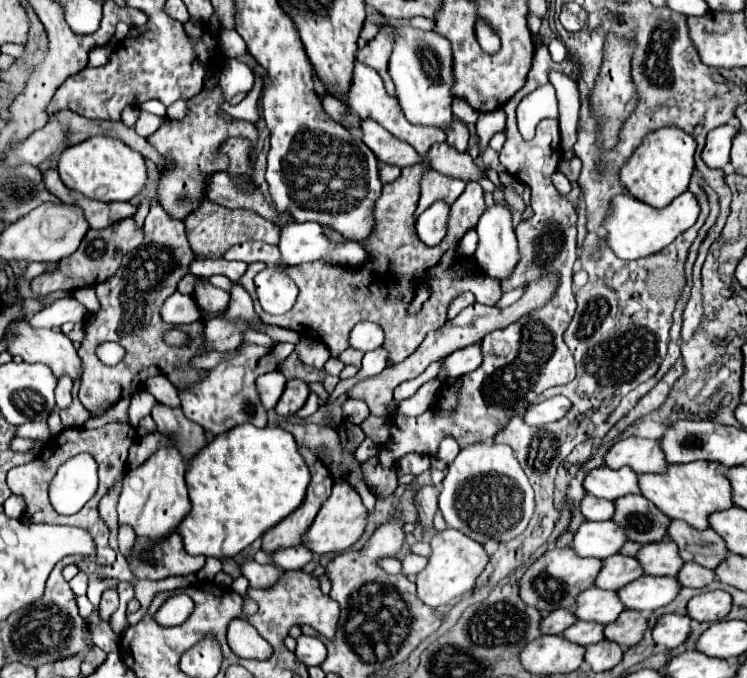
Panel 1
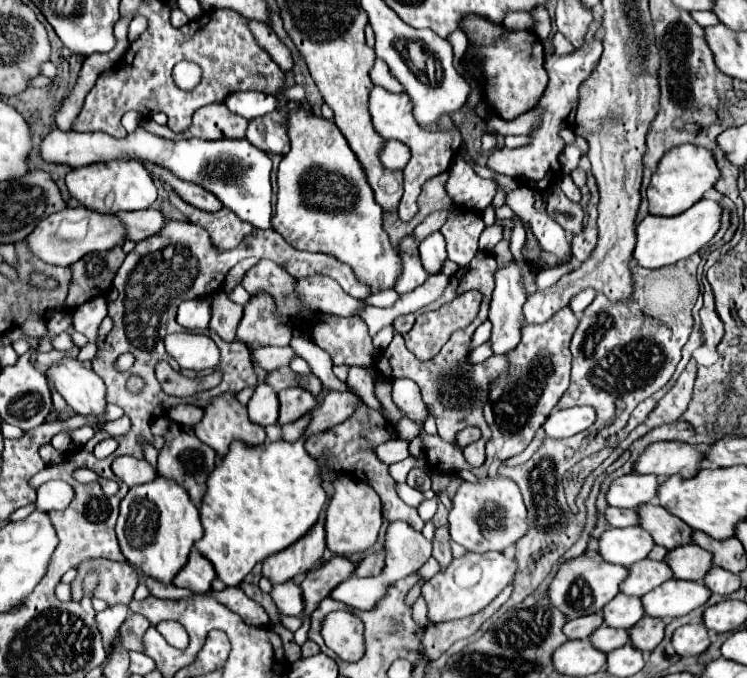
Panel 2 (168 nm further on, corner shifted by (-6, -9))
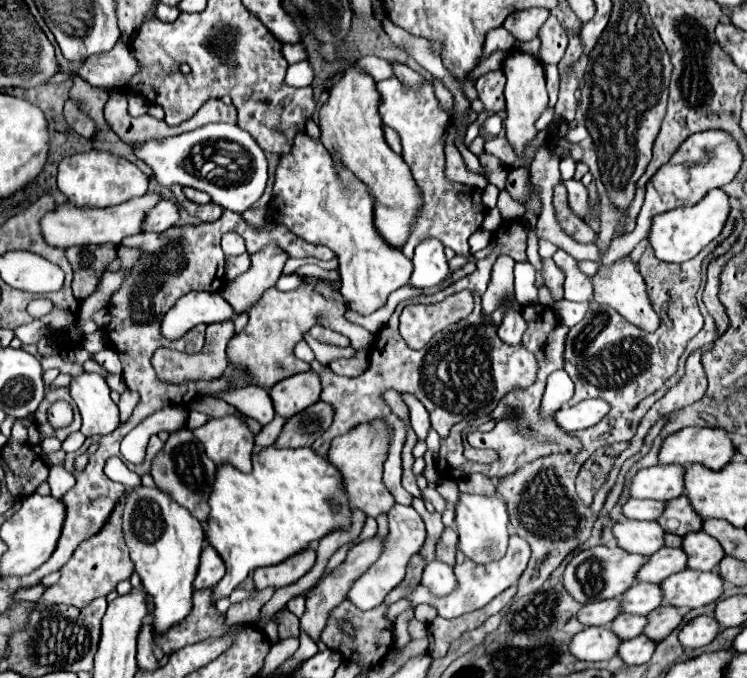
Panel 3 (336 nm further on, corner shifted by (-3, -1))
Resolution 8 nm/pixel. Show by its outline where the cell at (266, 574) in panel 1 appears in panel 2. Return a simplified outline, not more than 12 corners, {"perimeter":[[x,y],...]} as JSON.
{"perimeter":[[293,579],[273,585],[279,613],[297,617],[305,607]]}

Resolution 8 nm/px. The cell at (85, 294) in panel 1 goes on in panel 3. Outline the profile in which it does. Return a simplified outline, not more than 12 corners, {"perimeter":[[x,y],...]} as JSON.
{"perimeter":[[106,348],[93,360],[108,372],[121,374],[118,354]]}

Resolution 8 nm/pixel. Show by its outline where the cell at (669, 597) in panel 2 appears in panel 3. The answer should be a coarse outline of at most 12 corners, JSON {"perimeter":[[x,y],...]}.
{"perimeter":[[684,569],[662,581],[664,605],[682,611],[720,599],[716,569]]}

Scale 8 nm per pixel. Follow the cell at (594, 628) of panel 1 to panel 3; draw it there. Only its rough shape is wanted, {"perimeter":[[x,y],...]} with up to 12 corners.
{"perimeter":[[622,613],[612,621],[620,639],[642,635],[648,619]]}

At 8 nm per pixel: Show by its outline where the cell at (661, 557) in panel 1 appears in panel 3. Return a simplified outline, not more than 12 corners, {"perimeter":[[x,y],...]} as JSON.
{"perimeter":[[704,531],[688,533],[682,549],[688,567],[710,571],[724,557]]}

